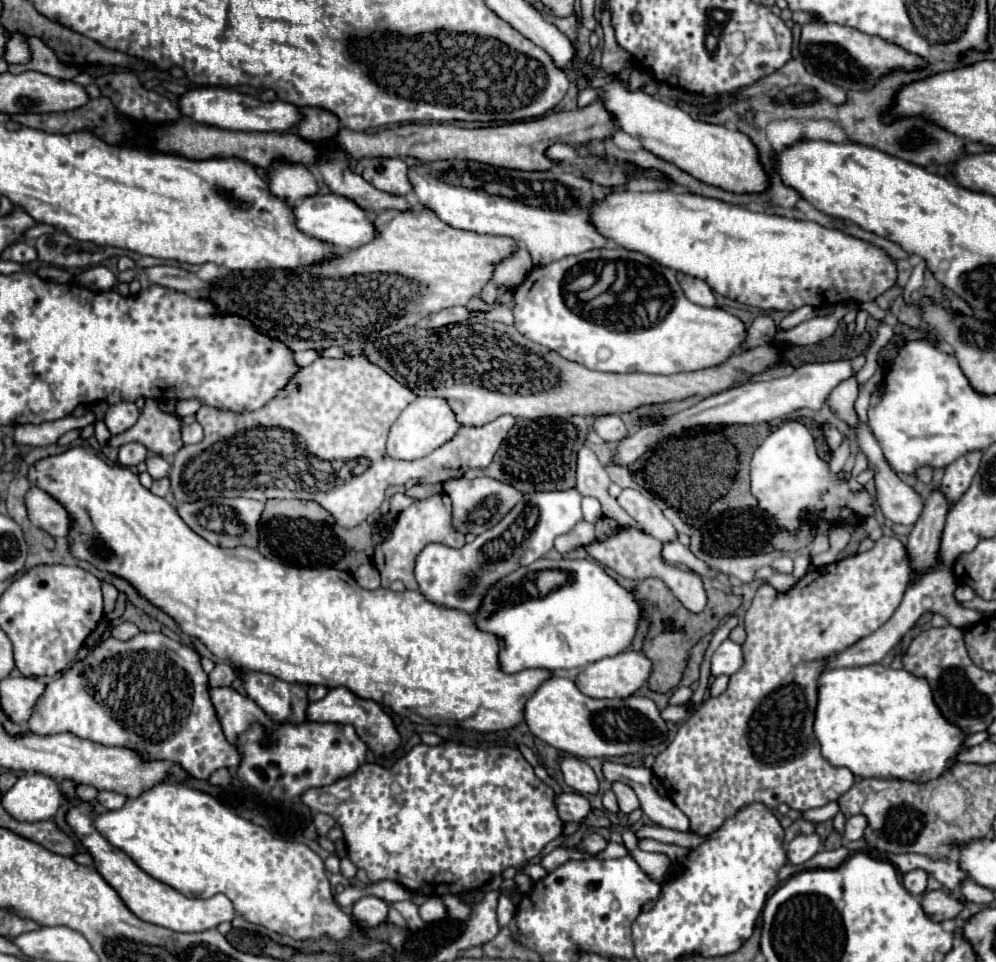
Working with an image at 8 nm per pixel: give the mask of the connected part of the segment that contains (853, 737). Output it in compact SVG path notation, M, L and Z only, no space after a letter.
M872 663L872 665L864 665L864 667L844 667L844 669L828 669L818 677L818 705L816 705L816 713L814 713L814 735L820 743L820 751L822 757L834 765L834 767L848 767L856 777L882 777L882 779L910 779L910 781L930 781L936 779L938 775L942 775L948 767L950 767L950 759L962 751L962 741L964 741L964 733L954 727L952 723L948 723L942 713L938 711L938 707L934 705L932 699L932 691L926 679L910 675L906 669L892 669L892 667L884 667L880 663Z

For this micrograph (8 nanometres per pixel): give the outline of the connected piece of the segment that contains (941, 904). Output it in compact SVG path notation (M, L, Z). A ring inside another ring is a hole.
M946 889L926 891L922 899L922 909L926 911L926 915L930 915L930 919L942 923L946 919L954 919L962 911L962 903L952 899Z

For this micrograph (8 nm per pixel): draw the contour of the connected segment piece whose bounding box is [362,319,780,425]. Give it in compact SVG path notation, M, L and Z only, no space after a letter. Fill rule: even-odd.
M470 319L470 321L464 321L464 323L450 323L450 325L444 325L444 327L436 327L436 329L408 329L408 331L402 331L402 333L392 333L388 337L382 337L382 339L376 339L376 341L368 341L364 347L362 347L364 355L370 359L370 363L382 367L388 375L392 375L394 379L398 379L398 383L410 387L410 391L414 391L416 395L436 395L436 397L442 397L450 403L450 409L454 411L456 419L460 425L484 425L488 421L494 421L496 417L504 415L504 413L512 413L514 417L524 417L524 419L540 419L540 417L568 417L568 415L598 415L598 413L624 413L624 411L632 411L640 405L646 405L646 403L664 403L664 401L672 401L672 399L686 399L690 395L714 395L716 391L720 389L726 389L730 385L734 385L736 381L746 381L752 373L760 373L760 371L766 371L770 367L776 367L778 361L780 361L780 355L778 355L778 349L772 347L772 345L762 345L762 347L756 347L756 349L750 349L750 351L734 351L734 355L726 361L726 363L720 363L718 367L706 367L706 371L682 371L682 375L646 375L646 373L600 373L600 371L590 371L578 363L572 363L568 359L562 359L558 353L526 339L524 335L520 335L512 325L504 325L504 323L492 323L492 321L486 321L486 319Z

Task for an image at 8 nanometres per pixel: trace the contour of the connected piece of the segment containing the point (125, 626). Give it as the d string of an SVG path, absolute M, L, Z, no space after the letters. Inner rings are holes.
M124 621L124 623L120 623L118 627L112 629L112 635L118 637L118 639L130 639L130 637L134 637L138 633L140 633L140 629L130 621Z

